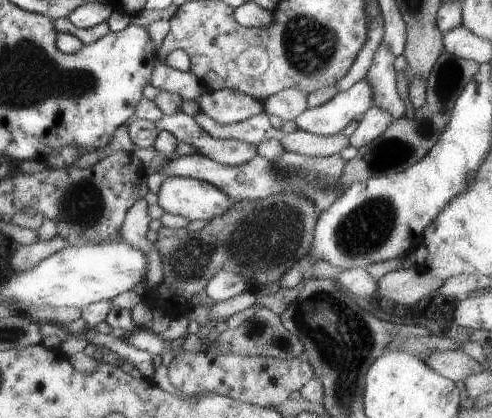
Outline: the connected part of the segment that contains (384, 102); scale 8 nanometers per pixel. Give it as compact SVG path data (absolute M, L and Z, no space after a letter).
M380 42L373 52L371 64L363 79L371 86L372 106L387 110L396 119L405 114L406 108L395 89L394 60L395 57L387 50L387 46Z

